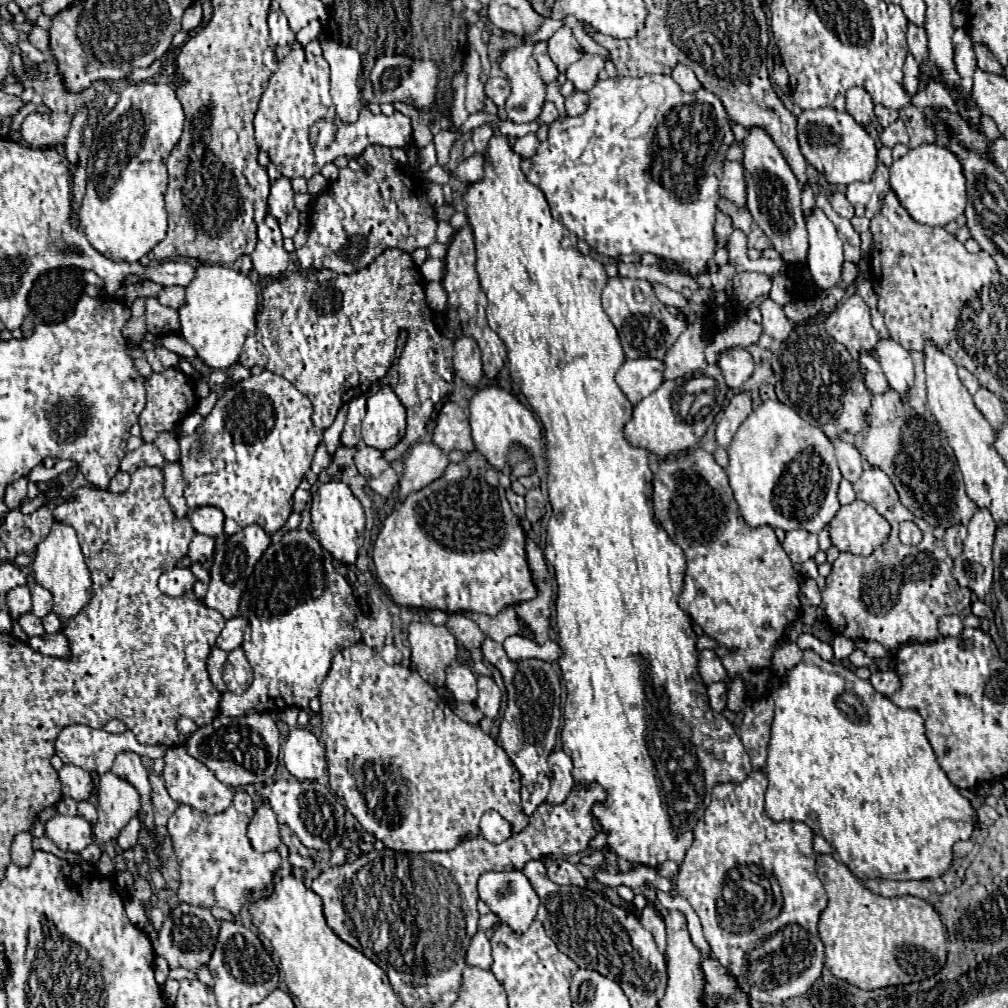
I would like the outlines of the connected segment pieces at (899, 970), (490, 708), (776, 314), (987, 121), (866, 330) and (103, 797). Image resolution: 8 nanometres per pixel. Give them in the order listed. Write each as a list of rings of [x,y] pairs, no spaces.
[[[818,855],[816,871],[828,893],[828,905],[820,913],[818,933],[826,947],[824,965],[832,971],[834,977],[844,979],[860,989],[880,989],[888,985],[922,981],[942,969],[946,963],[946,927],[930,903],[912,895],[882,897],[872,893],[834,855]]]
[[[478,677],[478,699],[476,705],[488,719],[496,719],[500,713],[500,689],[492,677]]]
[[[770,297],[764,299],[760,305],[758,305],[760,313],[762,313],[762,329],[766,335],[770,335],[772,339],[778,339],[778,341],[784,341],[790,331],[792,331],[792,323],[788,321],[788,317],[784,315],[782,307],[776,305]]]
[[[982,115],[982,123],[984,123],[984,135],[986,135],[988,139],[996,141],[996,139],[1000,139],[1000,137],[1002,137],[1002,133],[996,129],[996,123],[994,123],[990,117]]]
[[[854,293],[826,319],[826,331],[844,347],[858,353],[872,353],[878,343],[878,333],[870,323],[870,309],[864,299]]]
[[[104,773],[98,781],[98,821],[94,823],[94,837],[100,845],[116,839],[126,823],[138,815],[140,797],[136,789],[112,775]]]

